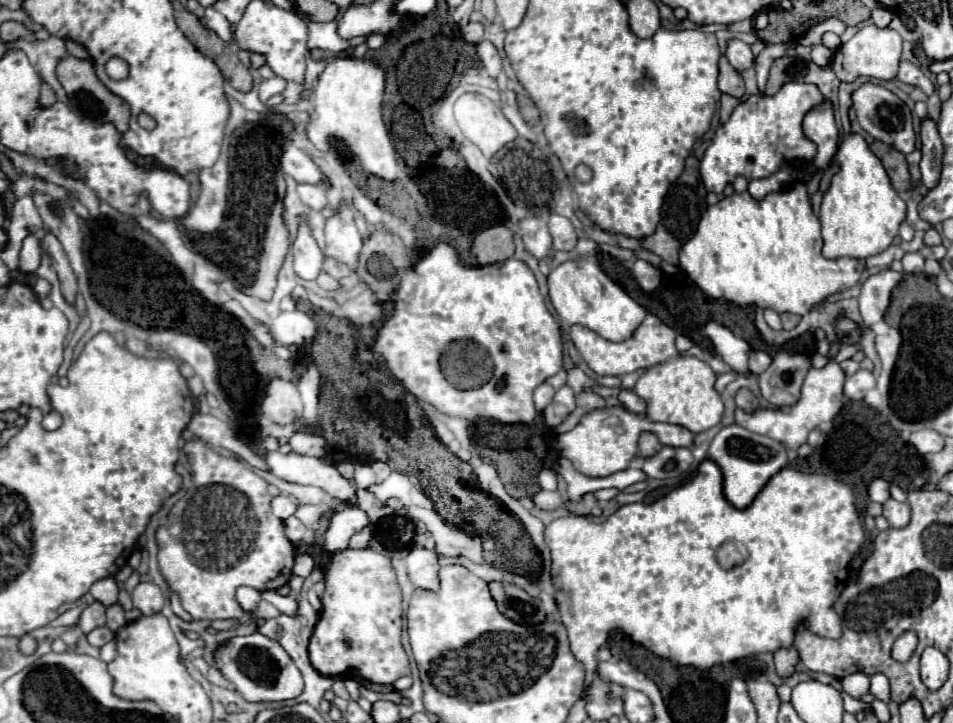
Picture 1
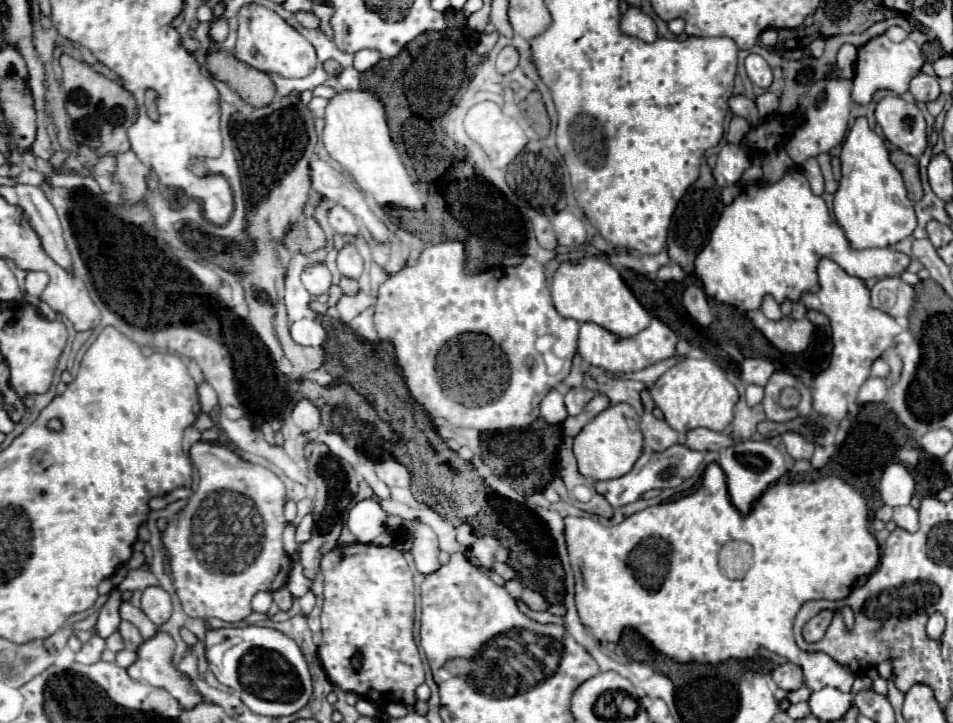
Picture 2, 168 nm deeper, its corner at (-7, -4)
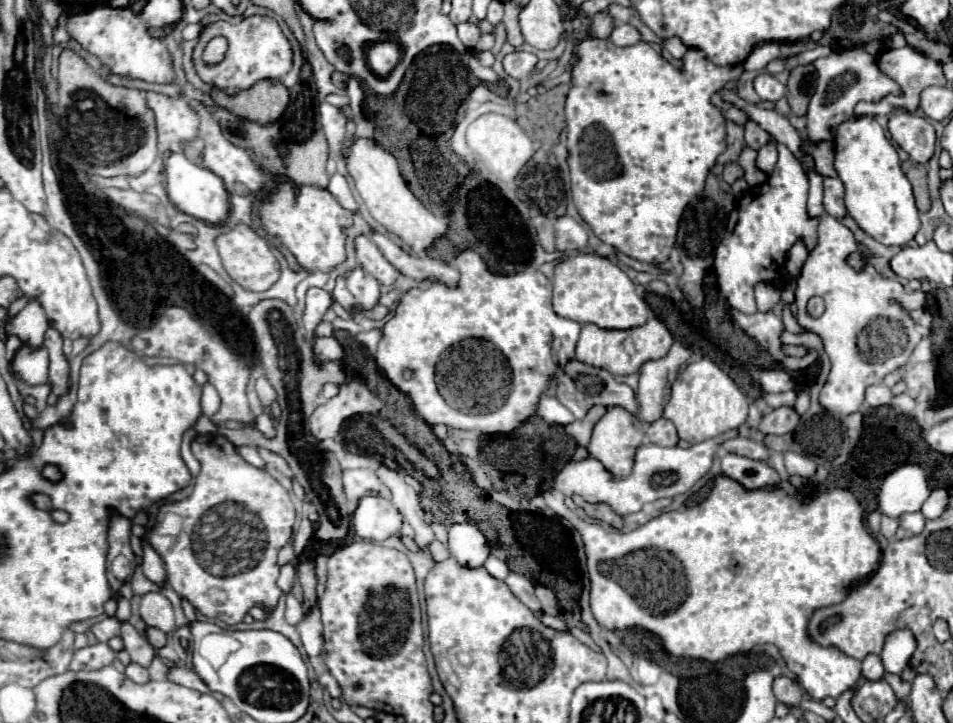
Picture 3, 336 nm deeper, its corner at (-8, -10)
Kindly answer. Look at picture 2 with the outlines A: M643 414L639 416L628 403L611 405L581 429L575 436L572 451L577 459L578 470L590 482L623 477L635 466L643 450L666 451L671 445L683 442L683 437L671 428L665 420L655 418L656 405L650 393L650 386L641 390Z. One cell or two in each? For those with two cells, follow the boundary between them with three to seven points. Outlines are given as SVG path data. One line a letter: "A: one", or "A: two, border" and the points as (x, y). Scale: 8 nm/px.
A: two, border (640, 416), (638, 424), (645, 448)

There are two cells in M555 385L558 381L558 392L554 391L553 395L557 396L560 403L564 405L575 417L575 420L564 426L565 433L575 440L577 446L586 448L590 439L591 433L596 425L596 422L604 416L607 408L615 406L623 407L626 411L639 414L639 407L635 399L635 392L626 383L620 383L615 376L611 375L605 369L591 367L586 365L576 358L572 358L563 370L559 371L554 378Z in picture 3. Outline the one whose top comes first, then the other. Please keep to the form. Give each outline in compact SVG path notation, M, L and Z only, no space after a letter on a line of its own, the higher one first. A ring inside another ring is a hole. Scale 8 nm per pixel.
M572 358L563 370L559 371L554 378L555 385L558 381L558 392L554 391L553 395L557 396L560 403L564 405L575 417L575 420L583 419L588 414L588 410L594 405L604 405L612 408L615 406L623 407L626 411L639 414L639 407L635 399L635 392L626 383L620 383L615 376L611 375L605 369L591 367L576 358Z
M594 405L594 407L588 410L588 414L583 419L574 420L572 423L564 426L565 433L575 440L577 446L586 448L591 439L594 425L604 416L606 411L607 407L604 407L604 405Z

